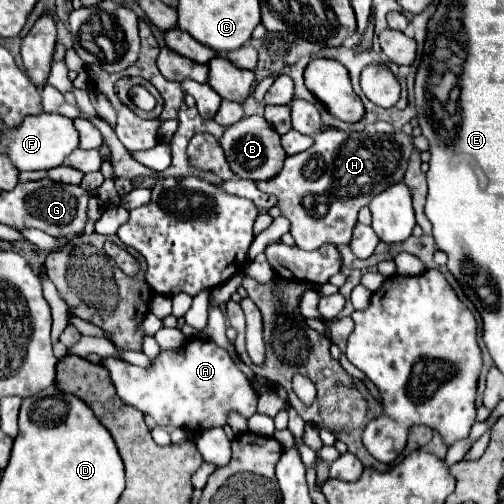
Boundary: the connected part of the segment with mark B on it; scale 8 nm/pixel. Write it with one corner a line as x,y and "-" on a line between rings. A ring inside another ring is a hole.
246,116
240,122
226,128
220,138
220,146
224,148
230,170
246,180
270,180
274,178
286,160
286,152
280,148
280,134
274,132
272,126
262,116

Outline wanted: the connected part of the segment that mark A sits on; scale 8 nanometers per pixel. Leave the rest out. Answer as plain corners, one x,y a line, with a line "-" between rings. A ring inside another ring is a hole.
188,340
182,350
162,350
148,368
134,366
122,358
102,358
118,396
156,420
158,426
174,426
188,432
224,426
232,412
250,418
256,412
258,392
252,380
232,362
226,350
212,340

